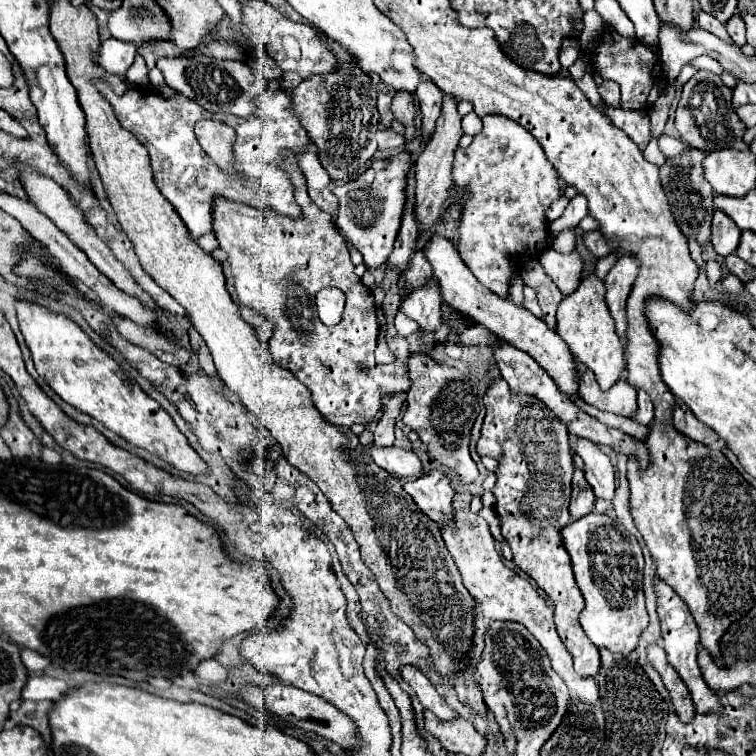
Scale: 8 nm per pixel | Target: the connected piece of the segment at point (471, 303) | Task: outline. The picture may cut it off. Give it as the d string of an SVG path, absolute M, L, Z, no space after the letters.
M435 236L431 238L431 244L427 244L427 250L425 250L425 256L427 260L431 262L433 266L433 274L441 286L441 294L443 294L443 300L453 306L455 310L467 314L475 324L481 324L485 326L487 330L491 330L493 334L501 336L505 342L513 344L515 348L523 350L523 352L529 352L529 356L539 364L543 366L543 370L547 370L547 374L551 376L551 380L555 380L557 388L561 392L565 392L565 396L569 398L579 398L579 378L577 378L577 368L575 368L575 358L573 354L569 352L567 344L539 318L535 318L529 310L525 310L523 306L517 306L513 304L509 298L499 298L495 296L489 288L481 286L479 280L473 276L473 272L465 266L465 262L461 260L459 252L455 250L455 246L441 238L441 236Z

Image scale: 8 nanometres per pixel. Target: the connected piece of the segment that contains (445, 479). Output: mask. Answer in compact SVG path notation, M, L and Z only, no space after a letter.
M433 468L429 474L403 484L403 490L411 494L415 504L437 524L441 524L445 516L453 516L453 488L447 472Z

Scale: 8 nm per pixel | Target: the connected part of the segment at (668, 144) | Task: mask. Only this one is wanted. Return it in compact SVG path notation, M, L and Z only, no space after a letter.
M665 134L659 138L659 148L661 148L661 152L663 152L667 158L673 158L673 156L677 156L677 154L681 154L681 152L685 150L685 146L683 146L681 140L669 138L669 136L665 136Z

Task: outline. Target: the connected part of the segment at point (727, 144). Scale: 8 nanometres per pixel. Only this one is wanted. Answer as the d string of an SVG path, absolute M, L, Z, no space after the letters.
M697 70L697 74L683 86L681 100L675 112L675 126L681 134L681 140L691 148L699 148L705 152L721 148L735 148L735 150L749 148L743 142L745 124L737 118L731 104L731 90L723 84L723 80L717 74L709 70Z

